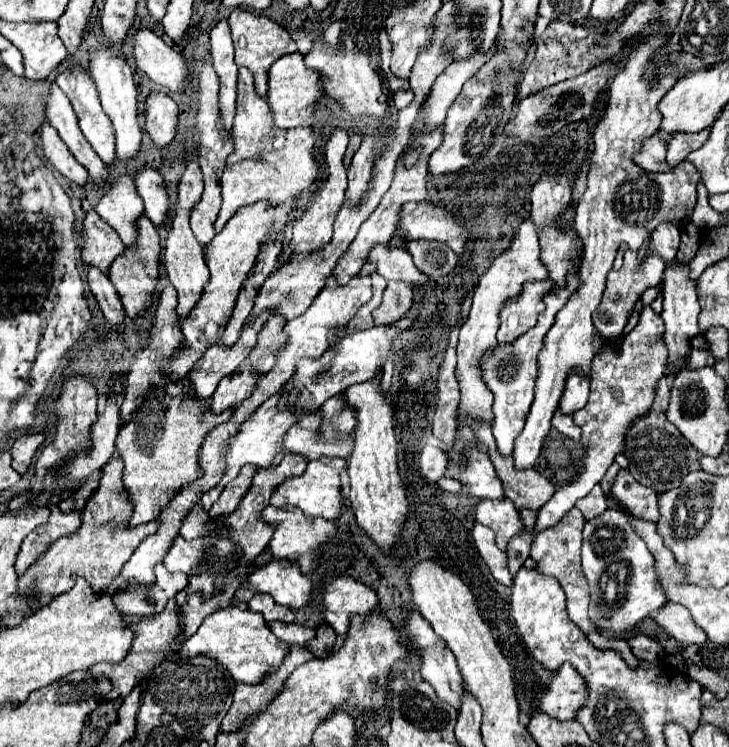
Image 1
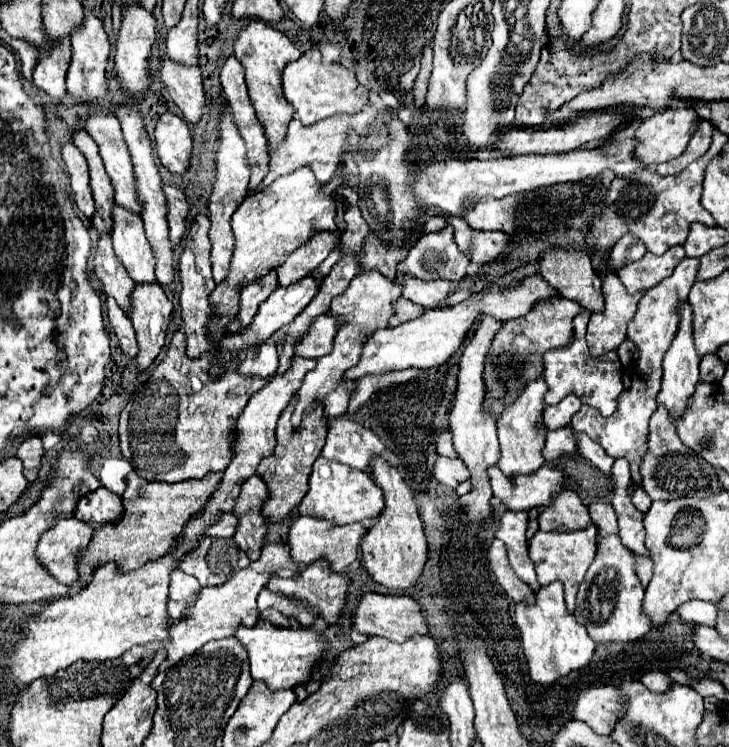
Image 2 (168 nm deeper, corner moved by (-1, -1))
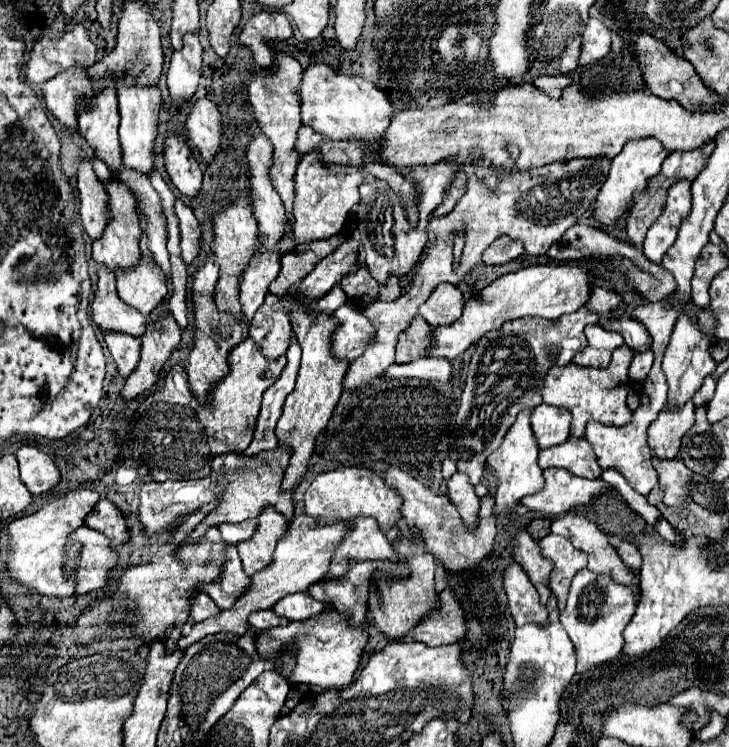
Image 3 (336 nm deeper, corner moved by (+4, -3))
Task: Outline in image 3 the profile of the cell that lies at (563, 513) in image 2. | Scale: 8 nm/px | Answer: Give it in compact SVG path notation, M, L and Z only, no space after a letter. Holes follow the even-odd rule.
M568 512L568 514L562 514L560 518L556 518L552 522L552 532L568 538L572 542L572 546L576 546L576 550L588 554L588 570L592 570L596 574L608 574L610 578L614 578L614 582L620 582L622 586L632 586L632 592L636 594L636 602L638 602L638 598L640 598L640 580L638 580L638 576L622 562L618 550L608 542L608 536L604 532L600 532L596 524L592 524L590 520L586 520L582 516L576 516L576 514Z

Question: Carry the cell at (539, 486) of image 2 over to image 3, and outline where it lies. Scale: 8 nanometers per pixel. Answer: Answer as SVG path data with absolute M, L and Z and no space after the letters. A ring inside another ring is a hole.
M562 468L544 470L546 484L540 492L522 500L524 506L542 512L546 516L560 516L580 506L588 506L590 500L598 494L612 490L604 480L588 480L580 478Z

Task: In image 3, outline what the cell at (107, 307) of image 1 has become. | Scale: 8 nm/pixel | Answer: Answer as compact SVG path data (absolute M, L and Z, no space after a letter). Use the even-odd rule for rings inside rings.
M108 332L106 334L106 346L108 346L122 378L128 378L140 360L140 348L142 348L140 340L132 338L128 334Z

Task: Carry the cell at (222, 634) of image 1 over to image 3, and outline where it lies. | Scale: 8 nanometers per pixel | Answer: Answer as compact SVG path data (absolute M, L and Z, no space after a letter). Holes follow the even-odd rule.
M322 612L316 618L304 620L304 622L290 622L288 626L278 626L272 630L264 630L260 634L260 638L256 640L258 652L262 658L268 660L280 660L280 652L288 646L294 644L294 654L296 654L296 668L292 670L290 682L302 682L302 684L310 684L310 686L322 686L324 690L340 690L344 686L348 686L360 666L362 654L364 654L364 646L368 642L368 632L360 630L360 628L350 628L348 626L348 614L336 614L336 612Z

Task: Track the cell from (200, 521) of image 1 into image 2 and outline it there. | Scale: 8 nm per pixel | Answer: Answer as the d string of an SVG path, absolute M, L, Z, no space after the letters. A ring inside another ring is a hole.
M221 514L217 522L205 528L205 534L211 538L231 538L235 534L237 518L233 514Z

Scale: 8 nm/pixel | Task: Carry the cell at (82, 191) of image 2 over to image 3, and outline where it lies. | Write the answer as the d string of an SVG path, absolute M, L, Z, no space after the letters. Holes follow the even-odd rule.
M88 160L80 162L78 168L78 192L80 192L80 216L82 224L90 236L90 240L100 238L104 234L104 226L108 226L108 192L96 180L96 172Z

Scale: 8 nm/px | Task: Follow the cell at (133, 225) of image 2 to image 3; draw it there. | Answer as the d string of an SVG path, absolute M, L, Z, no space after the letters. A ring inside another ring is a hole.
M144 258L136 268L118 270L118 296L144 316L150 316L166 296L166 274L158 266L150 266Z

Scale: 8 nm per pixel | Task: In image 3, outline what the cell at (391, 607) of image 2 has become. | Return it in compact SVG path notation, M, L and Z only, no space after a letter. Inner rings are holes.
M440 592L440 610L434 616L426 618L422 624L418 624L410 634L416 642L424 642L428 646L454 644L458 640L464 640L468 634L466 614L454 592Z

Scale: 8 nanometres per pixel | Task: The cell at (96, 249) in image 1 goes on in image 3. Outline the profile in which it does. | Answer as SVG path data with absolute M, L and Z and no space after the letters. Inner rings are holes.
M98 266L98 290L92 302L92 320L102 332L116 330L140 338L148 326L148 320L132 306L124 304L116 294L116 278L110 270Z

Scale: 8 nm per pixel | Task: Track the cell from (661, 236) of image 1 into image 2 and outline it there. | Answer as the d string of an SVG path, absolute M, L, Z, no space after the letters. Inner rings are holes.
M683 246L669 248L669 252L665 252L663 256L649 256L649 252L647 252L641 260L623 266L617 274L623 282L623 286L627 288L627 292L635 294L637 290L649 290L655 284L659 284L663 278L671 276L673 268L683 258L685 258Z

